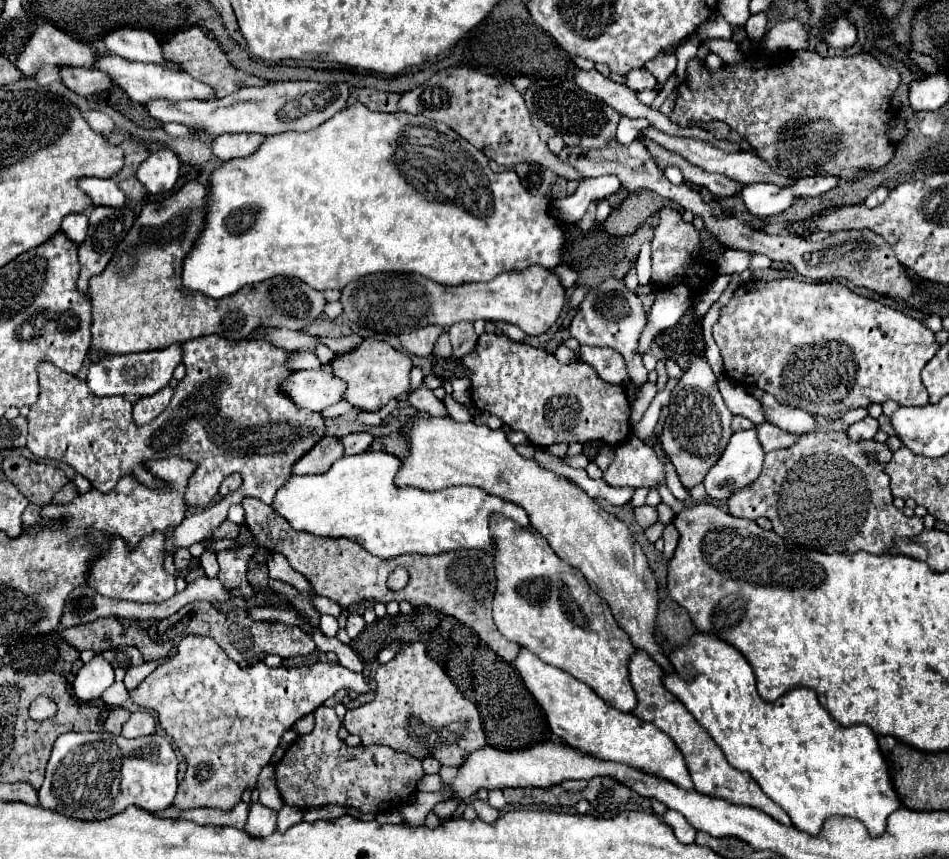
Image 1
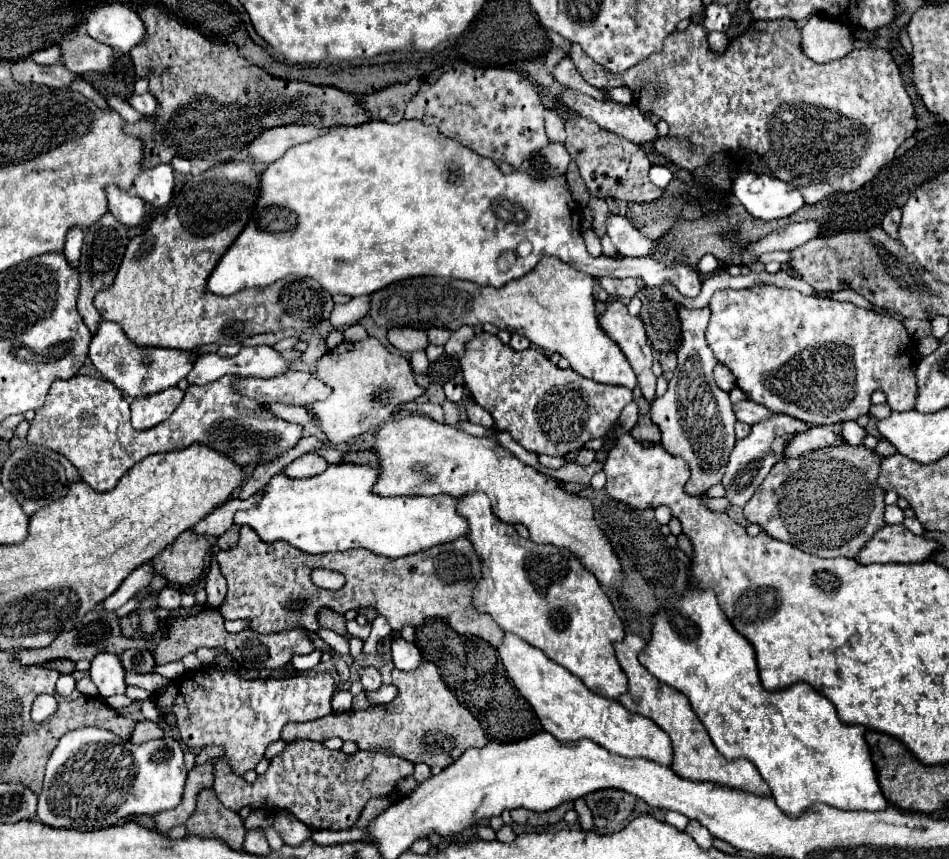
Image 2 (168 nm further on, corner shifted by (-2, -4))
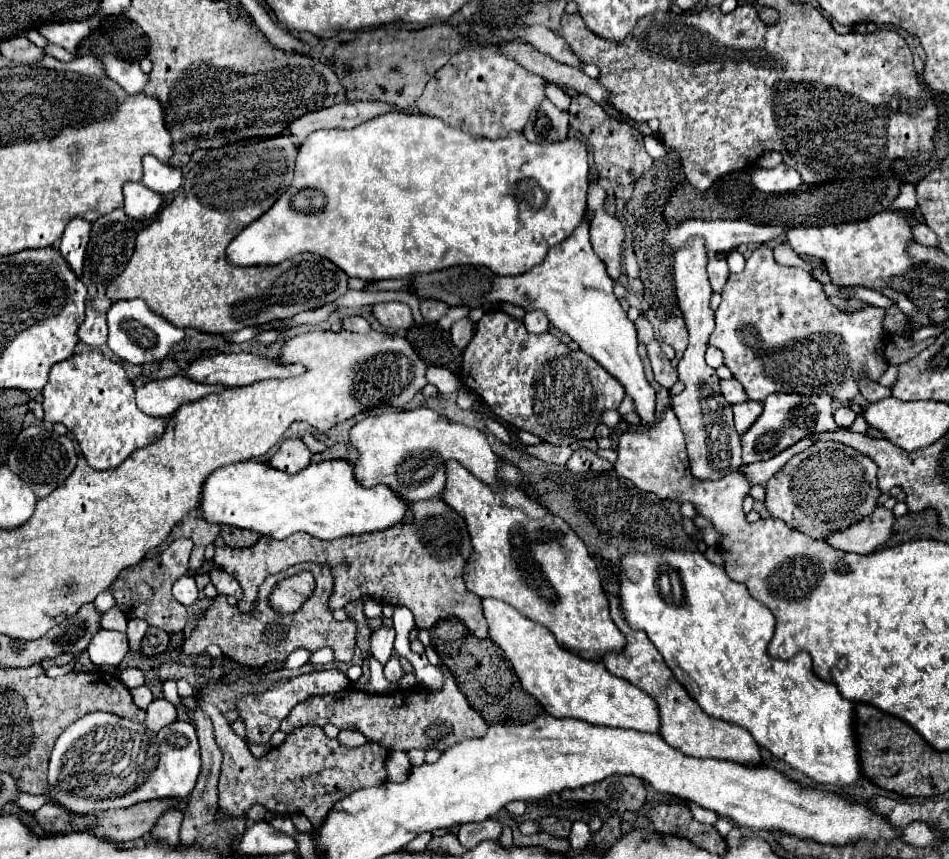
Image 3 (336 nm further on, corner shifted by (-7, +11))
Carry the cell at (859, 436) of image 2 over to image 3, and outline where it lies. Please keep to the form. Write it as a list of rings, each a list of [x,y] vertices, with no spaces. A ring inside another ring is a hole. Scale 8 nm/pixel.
[[[839,407],[835,413],[833,413],[833,417],[835,417],[835,423],[839,425],[839,427],[849,427],[853,421],[855,421],[855,413],[849,409],[849,407]]]

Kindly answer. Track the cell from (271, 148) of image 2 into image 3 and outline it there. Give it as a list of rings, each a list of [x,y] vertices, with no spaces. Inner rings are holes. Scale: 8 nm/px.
[[[345,101],[339,105],[331,105],[313,113],[307,113],[293,121],[293,125],[287,129],[289,137],[293,137],[297,143],[301,143],[309,133],[319,129],[353,129],[369,119],[375,119],[389,111],[405,111],[413,113],[411,109],[397,109],[393,103],[385,101]]]

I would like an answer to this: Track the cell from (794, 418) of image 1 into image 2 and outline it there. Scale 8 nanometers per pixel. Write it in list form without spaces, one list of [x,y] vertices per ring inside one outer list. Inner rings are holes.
[[[744,400],[740,404],[734,404],[734,412],[736,412],[736,418],[740,422],[746,422],[746,424],[758,424],[766,418],[772,416],[772,410],[768,410],[766,406],[762,404],[756,404],[754,400]]]

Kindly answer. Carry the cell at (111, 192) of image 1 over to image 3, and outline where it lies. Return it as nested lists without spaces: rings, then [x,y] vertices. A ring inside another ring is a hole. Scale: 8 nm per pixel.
[[[125,183],[123,193],[125,193],[123,209],[131,219],[147,221],[155,217],[155,213],[161,207],[161,195],[151,193],[151,189],[147,189],[143,183]]]

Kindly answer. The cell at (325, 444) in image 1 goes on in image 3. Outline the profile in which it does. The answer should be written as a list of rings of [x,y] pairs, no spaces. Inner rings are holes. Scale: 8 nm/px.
[[[285,439],[277,453],[267,461],[269,467],[279,469],[279,471],[287,471],[287,473],[297,473],[301,469],[305,469],[311,461],[311,451],[305,447],[305,443],[301,439]]]

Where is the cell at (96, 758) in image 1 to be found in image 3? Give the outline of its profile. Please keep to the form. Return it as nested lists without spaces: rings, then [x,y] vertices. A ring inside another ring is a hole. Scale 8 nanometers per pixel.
[[[87,713],[75,723],[71,723],[61,737],[57,739],[51,761],[49,761],[49,793],[47,795],[27,795],[21,793],[17,797],[17,807],[31,813],[37,811],[47,801],[57,803],[71,813],[91,813],[93,809],[115,809],[115,807],[131,807],[143,801],[153,799],[183,799],[187,797],[199,777],[201,757],[199,743],[195,735],[195,727],[189,721],[175,721],[161,731],[149,731],[143,723],[135,723],[125,717],[117,717],[113,713]]]

